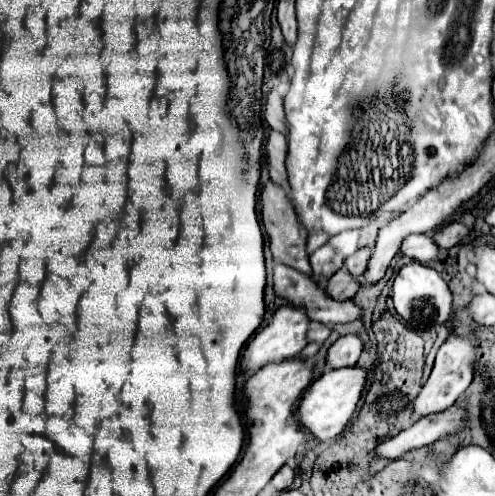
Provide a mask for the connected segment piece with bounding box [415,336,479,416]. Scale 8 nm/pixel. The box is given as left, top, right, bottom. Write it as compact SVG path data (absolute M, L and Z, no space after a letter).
M449 336L445 344L441 344L435 358L433 372L415 400L415 414L427 416L427 414L435 414L439 410L449 408L473 382L477 360L479 360L479 346L471 336Z

